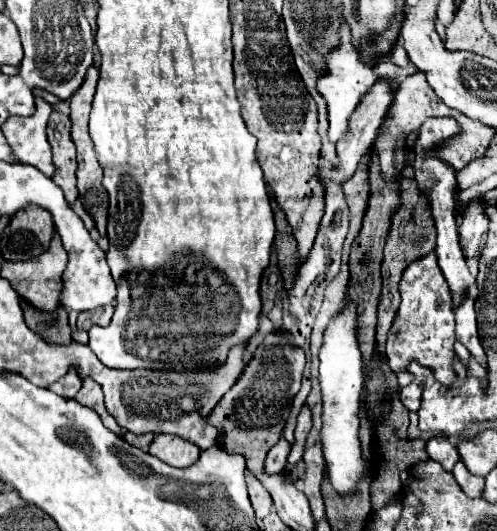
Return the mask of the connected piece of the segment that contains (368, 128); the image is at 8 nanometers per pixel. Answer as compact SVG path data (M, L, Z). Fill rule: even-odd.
M381 80L381 82L377 82L377 84L365 94L365 98L361 100L361 104L359 104L355 116L351 116L351 134L349 134L349 138L339 140L339 144L337 144L339 166L331 166L331 168L321 166L321 168L319 168L319 180L323 182L325 188L327 188L327 182L329 182L329 180L335 180L337 184L343 184L343 182L347 182L347 180L355 174L359 160L369 152L373 140L377 138L379 126L381 126L381 122L383 122L383 118L385 118L385 114L387 114L387 108L389 108L389 104L391 104L391 100L393 100L393 94L391 94L391 92L393 92L391 84L389 84L387 80Z

